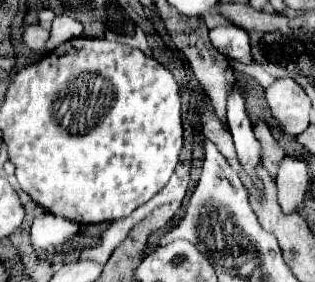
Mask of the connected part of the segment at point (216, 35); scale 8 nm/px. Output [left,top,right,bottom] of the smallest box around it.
[209,25,253,65]

